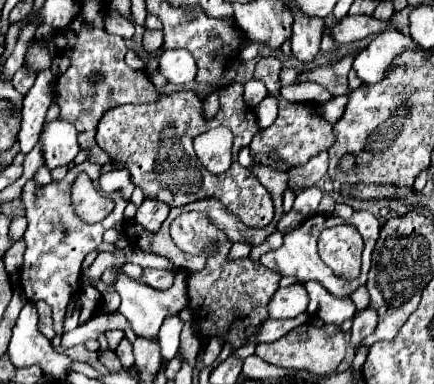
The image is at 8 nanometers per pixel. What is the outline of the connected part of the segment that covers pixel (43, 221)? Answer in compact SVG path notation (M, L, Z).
M86 160L79 166L71 168L61 182L51 182L45 188L35 188L35 182L29 180L23 188L23 194L21 194L29 226L25 232L27 250L25 250L25 260L23 260L23 266L19 272L19 284L21 284L23 294L27 296L29 302L43 300L53 308L53 328L55 328L57 336L63 334L65 312L67 312L71 298L81 292L79 276L81 276L83 258L89 252L97 250L97 246L101 244L101 236L107 228L113 228L119 220L123 220L123 210L127 206L119 192L107 194L115 202L113 212L97 224L83 222L75 214L75 210L71 208L71 184L75 182L79 172L85 172L97 184L101 176L101 166L91 164Z

